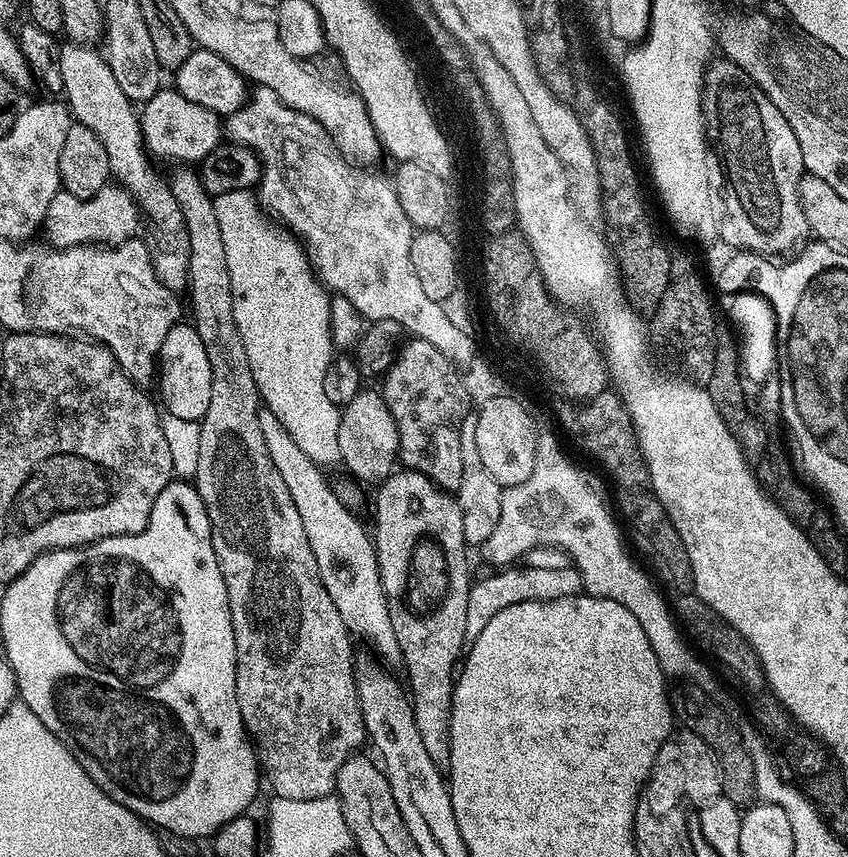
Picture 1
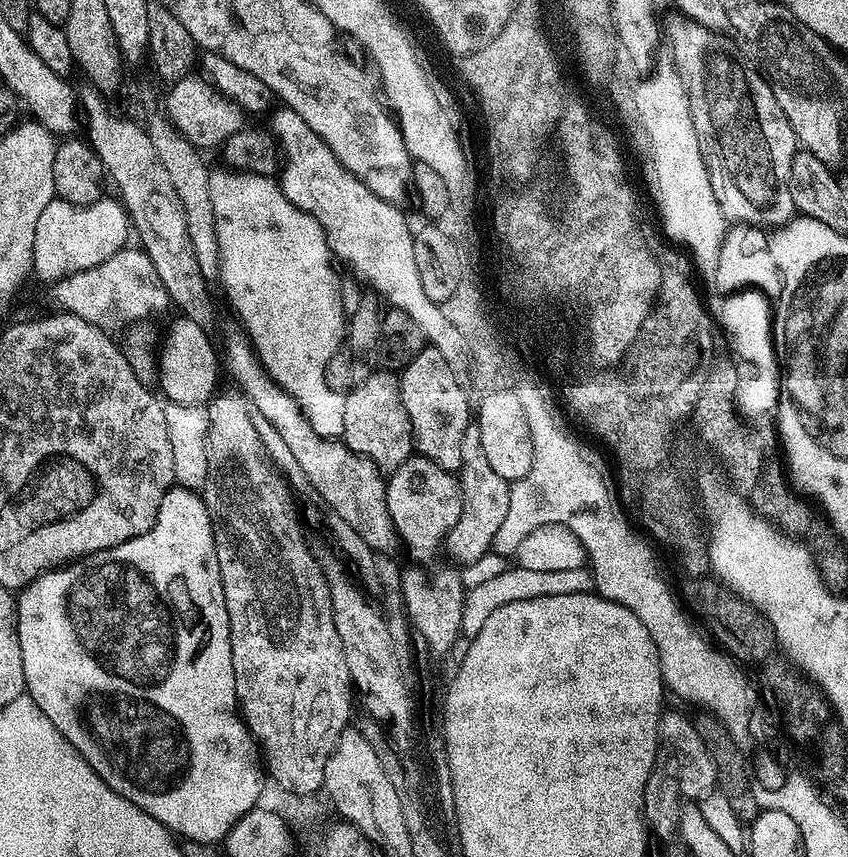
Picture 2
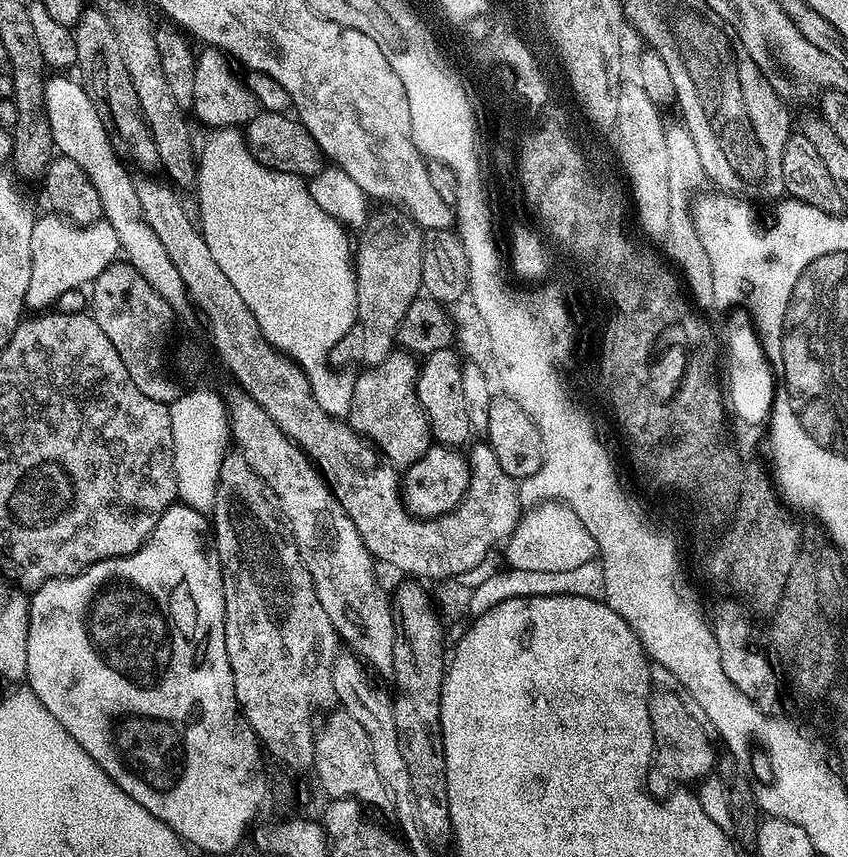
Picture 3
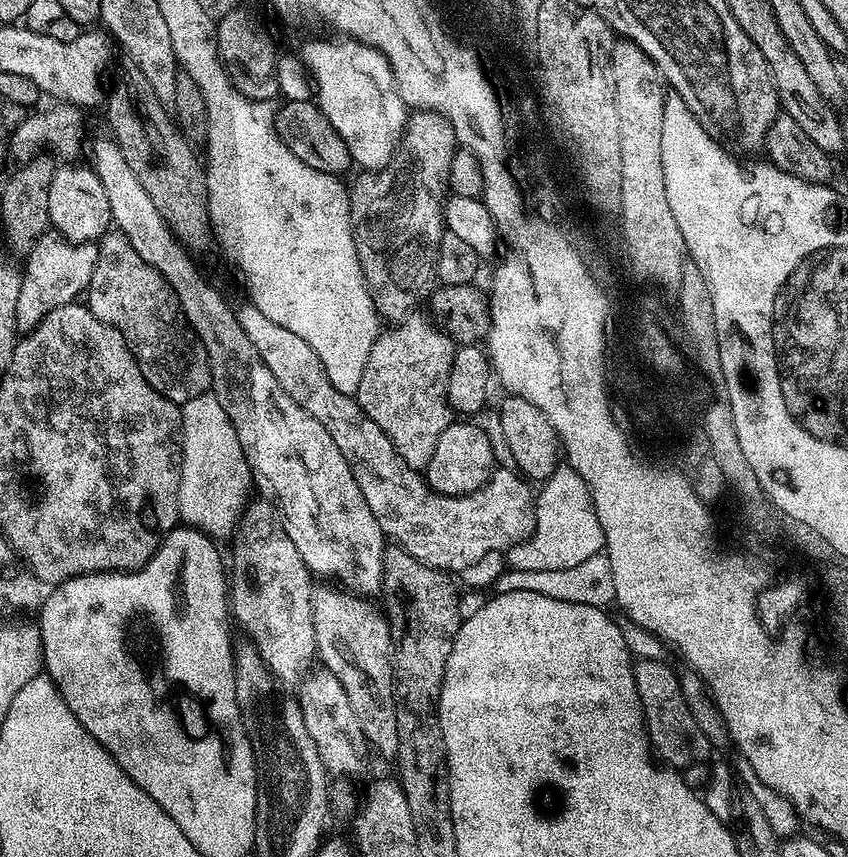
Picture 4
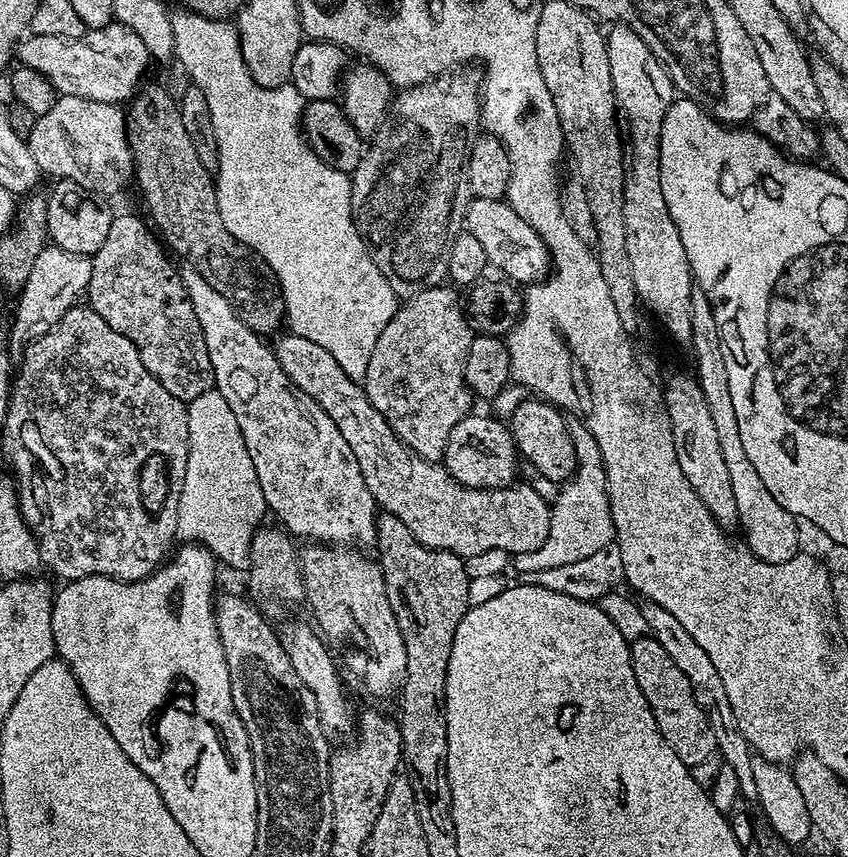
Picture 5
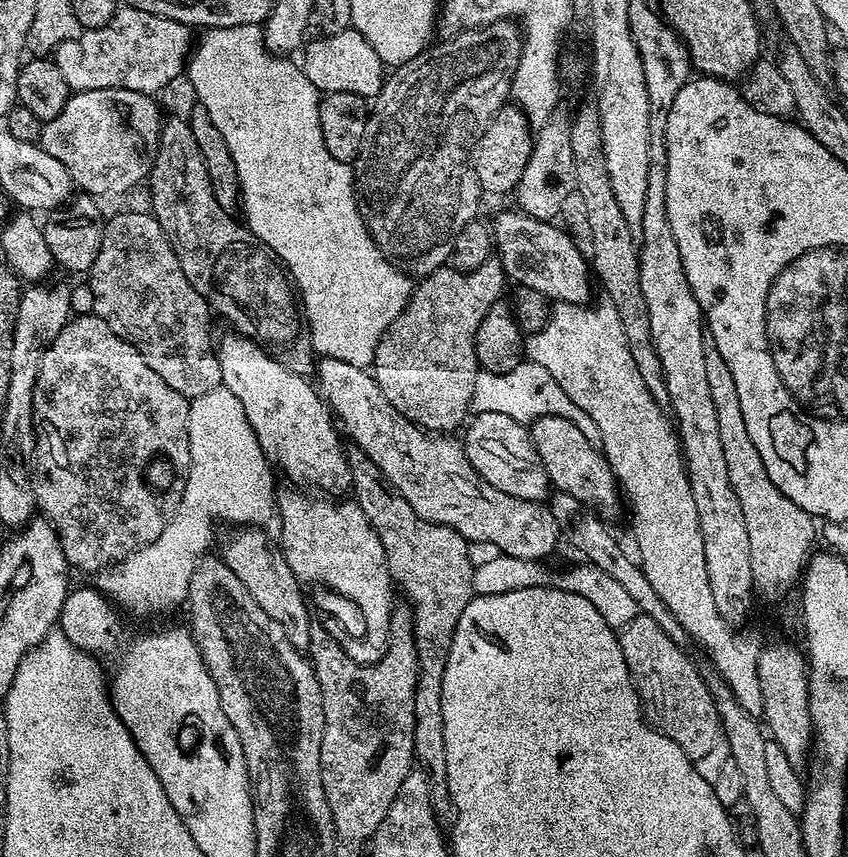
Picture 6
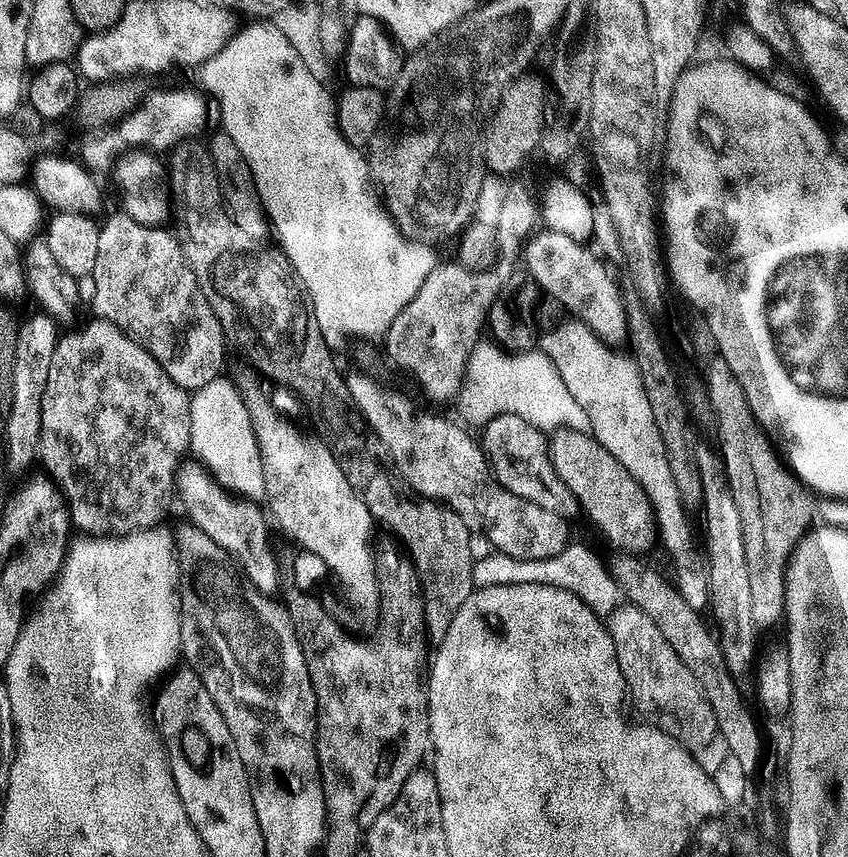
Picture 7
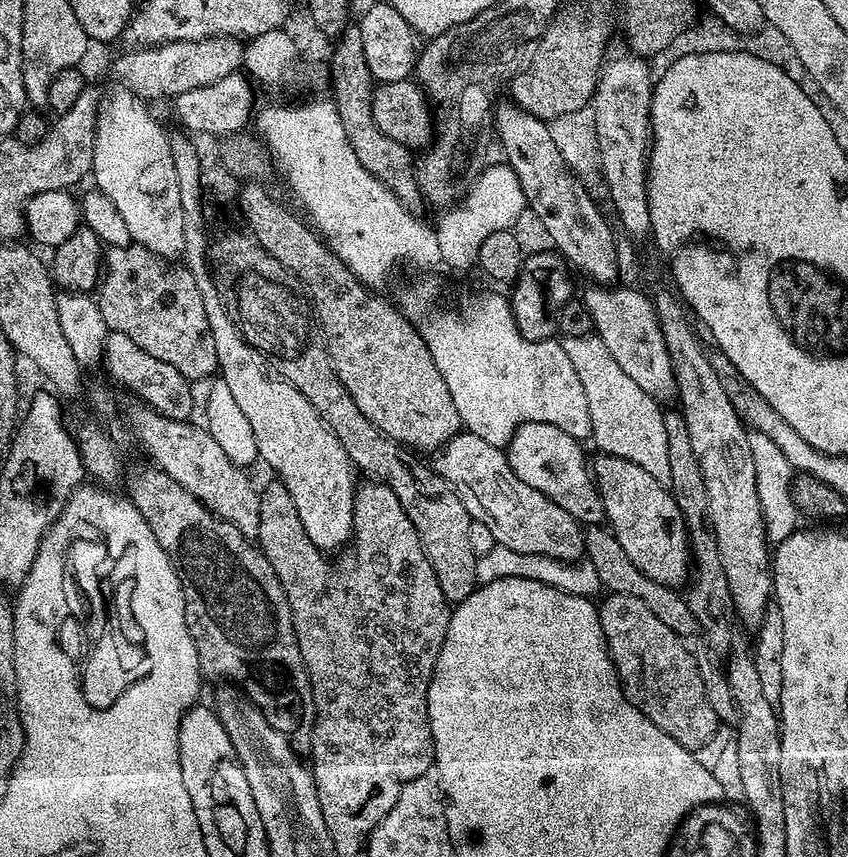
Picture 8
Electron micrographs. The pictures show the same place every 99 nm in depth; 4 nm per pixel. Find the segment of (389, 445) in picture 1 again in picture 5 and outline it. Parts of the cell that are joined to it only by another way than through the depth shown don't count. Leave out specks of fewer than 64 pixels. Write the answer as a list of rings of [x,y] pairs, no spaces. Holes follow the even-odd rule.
[[[440,286],[427,288],[416,296],[407,297],[397,307],[394,318],[390,318],[386,330],[378,334],[378,342],[374,342],[374,354],[370,354],[370,366],[366,366],[362,381],[364,393],[374,410],[386,418],[399,440],[423,460],[433,462],[443,461],[450,430],[454,430],[462,418],[469,416],[474,403],[464,377],[466,354],[470,350],[474,328],[466,315],[465,305],[456,301],[454,293],[444,290]]]

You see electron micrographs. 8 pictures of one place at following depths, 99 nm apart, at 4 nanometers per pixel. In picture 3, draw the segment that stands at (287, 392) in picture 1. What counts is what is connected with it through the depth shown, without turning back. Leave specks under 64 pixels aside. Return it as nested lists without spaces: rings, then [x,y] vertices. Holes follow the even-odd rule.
[[[218,127],[211,135],[204,149],[199,149],[194,185],[196,200],[200,203],[198,227],[204,233],[206,246],[210,246],[210,258],[218,262],[222,274],[226,274],[234,290],[238,290],[250,314],[254,314],[254,322],[258,322],[264,339],[303,368],[318,406],[331,416],[347,417],[356,376],[348,370],[337,370],[328,362],[332,347],[356,323],[358,294],[354,252],[344,233],[347,232],[345,225],[314,202],[305,177],[267,168],[258,162],[239,127]]]

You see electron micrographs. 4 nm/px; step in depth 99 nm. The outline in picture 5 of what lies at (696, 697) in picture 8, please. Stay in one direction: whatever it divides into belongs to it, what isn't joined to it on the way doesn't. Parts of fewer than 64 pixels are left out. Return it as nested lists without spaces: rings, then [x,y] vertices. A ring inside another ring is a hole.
[[[650,635],[643,636],[641,640],[631,641],[630,647],[634,678],[638,678],[638,690],[646,694],[646,702],[654,714],[658,730],[664,735],[674,754],[682,758],[684,764],[692,765],[705,761],[712,752],[717,751],[717,729],[695,702],[689,678],[682,674],[682,670],[678,670],[677,663]]]

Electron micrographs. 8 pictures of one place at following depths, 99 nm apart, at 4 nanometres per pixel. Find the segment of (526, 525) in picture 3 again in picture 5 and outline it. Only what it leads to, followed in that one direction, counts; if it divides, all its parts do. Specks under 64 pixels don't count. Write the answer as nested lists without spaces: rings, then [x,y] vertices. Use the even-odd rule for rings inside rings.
[[[575,469],[572,478],[561,483],[558,496],[550,507],[550,534],[547,535],[546,542],[536,551],[513,555],[512,566],[519,575],[577,562],[615,541],[616,531],[613,515],[610,514],[608,482],[584,480],[582,472]]]

